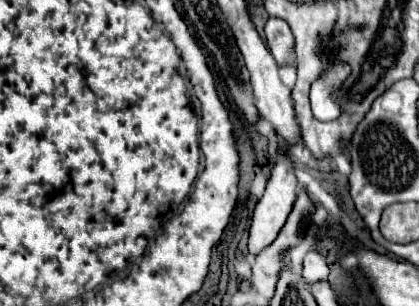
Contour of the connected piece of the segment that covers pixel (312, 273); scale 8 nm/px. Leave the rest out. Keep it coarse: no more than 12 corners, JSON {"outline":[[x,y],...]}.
{"outline":[[311,250],[303,260],[303,278],[321,282],[329,276],[325,257]]}

